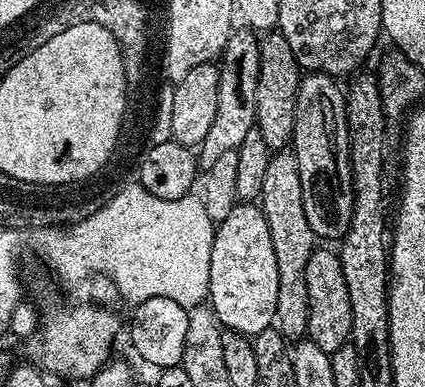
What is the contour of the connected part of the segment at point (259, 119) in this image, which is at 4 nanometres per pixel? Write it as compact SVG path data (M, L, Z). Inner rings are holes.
M279 30L267 32L259 40L260 72L258 73L258 93L256 94L256 126L262 133L268 148L273 153L283 152L291 144L296 98L302 78L302 68L296 63L294 52L286 37Z

